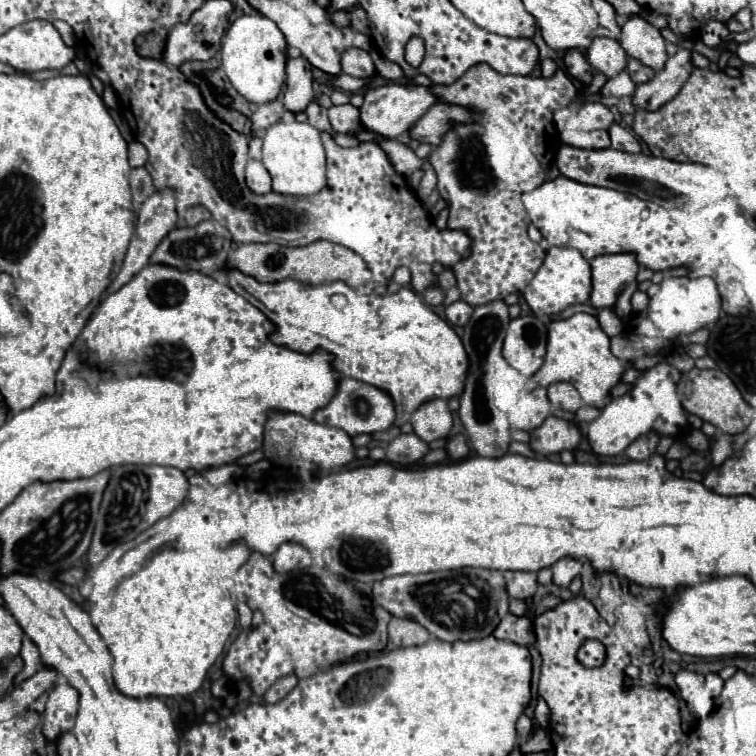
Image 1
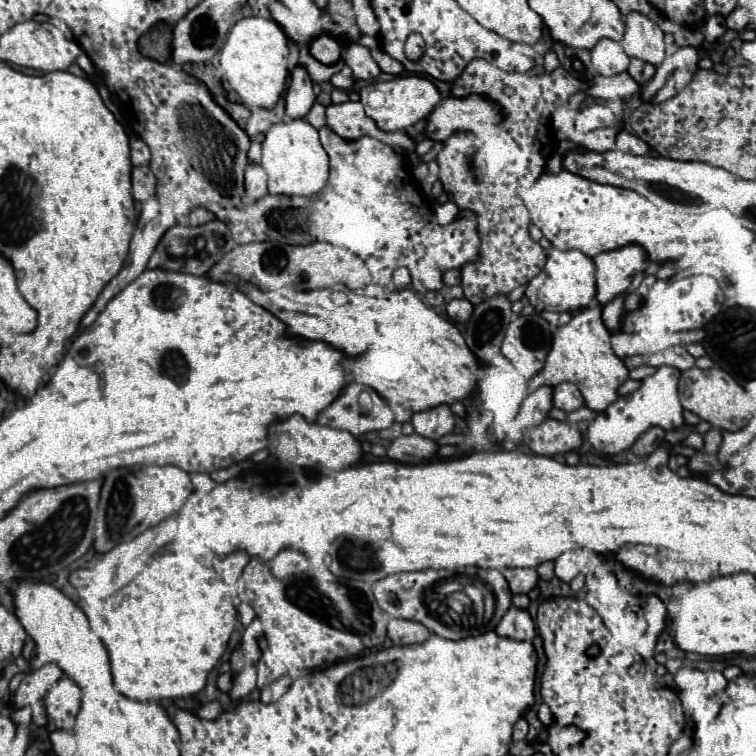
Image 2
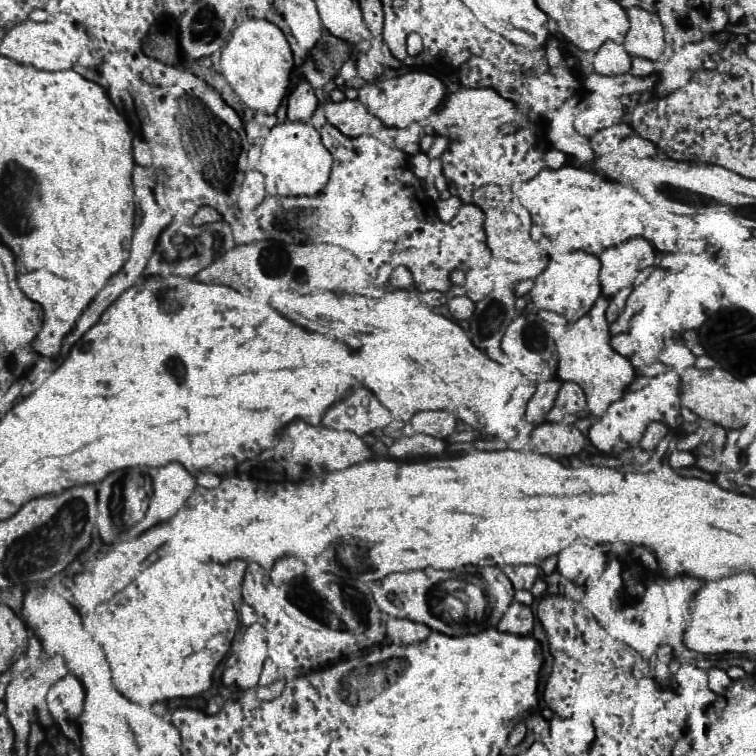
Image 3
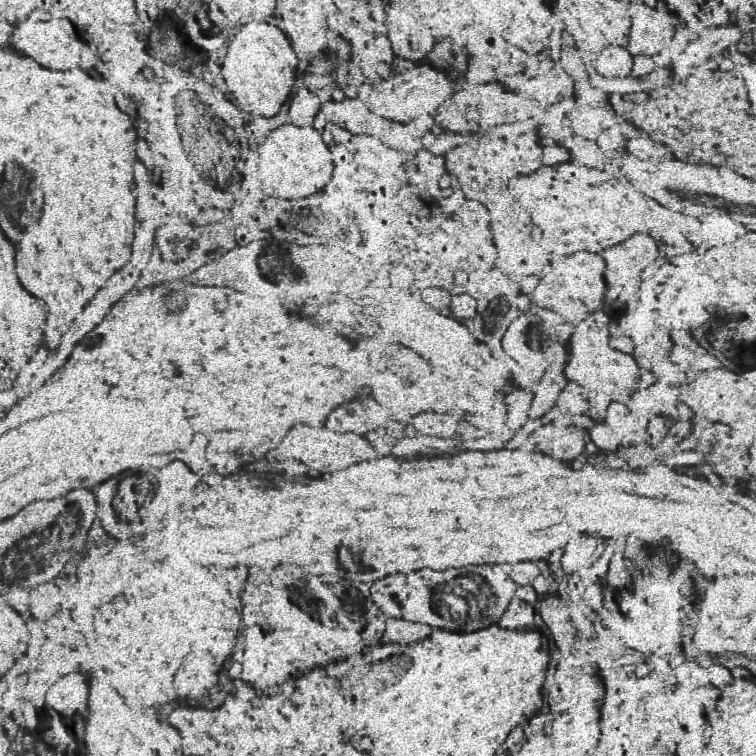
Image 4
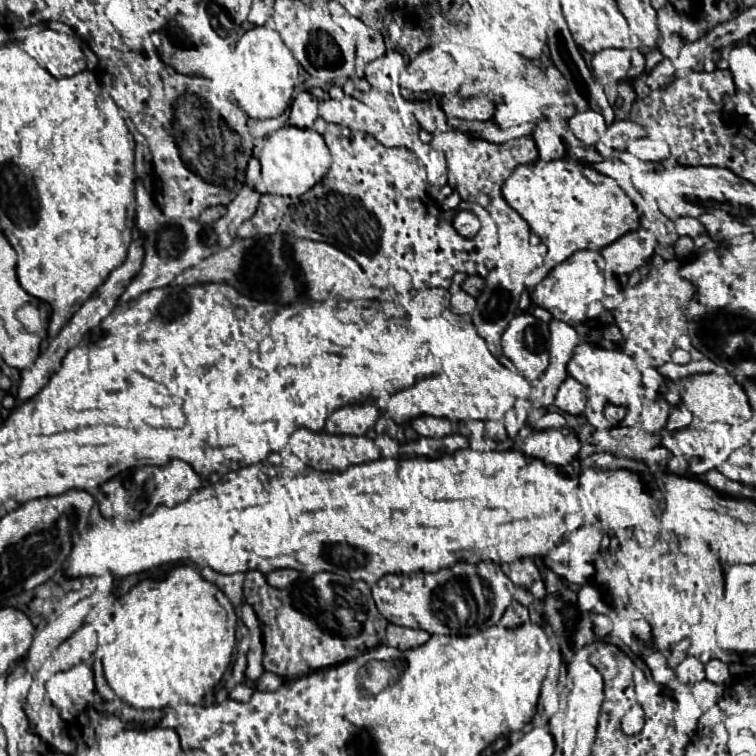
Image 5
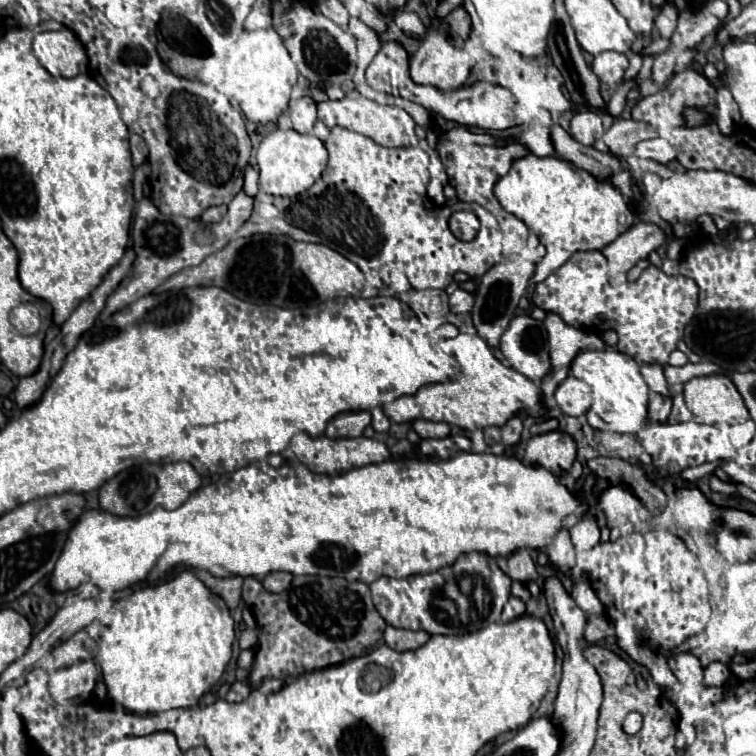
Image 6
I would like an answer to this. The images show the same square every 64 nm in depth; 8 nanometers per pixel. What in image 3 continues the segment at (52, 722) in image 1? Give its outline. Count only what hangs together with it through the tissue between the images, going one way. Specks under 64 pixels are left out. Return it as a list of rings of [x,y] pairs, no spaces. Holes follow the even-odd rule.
[[[66,674],[66,676],[58,678],[54,682],[54,686],[52,685],[42,688],[42,696],[44,701],[48,693],[48,708],[50,708],[50,714],[54,716],[54,720],[58,720],[58,722],[76,720],[82,712],[82,706],[84,706],[82,682],[74,674]]]

